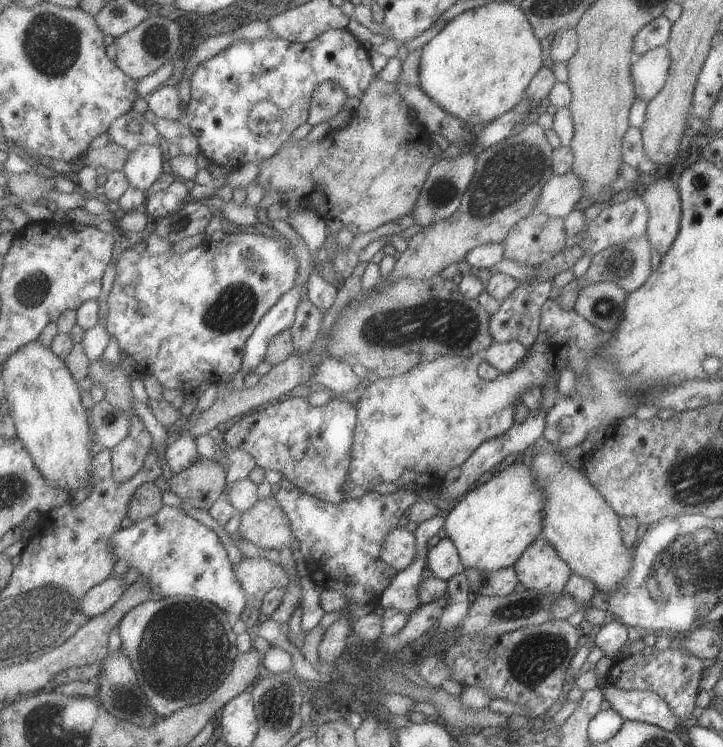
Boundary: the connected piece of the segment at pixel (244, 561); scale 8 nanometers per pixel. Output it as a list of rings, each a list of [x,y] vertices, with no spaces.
[[[243,556],[234,566],[237,578],[248,596],[248,604],[240,614],[240,620],[253,632],[264,618],[261,613],[263,598],[274,588],[287,588],[291,578],[282,564],[277,565],[261,557]]]

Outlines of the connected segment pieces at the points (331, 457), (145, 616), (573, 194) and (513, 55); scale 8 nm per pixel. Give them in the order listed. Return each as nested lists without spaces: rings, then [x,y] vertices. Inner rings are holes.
[[[305,397],[268,404],[233,421],[224,429],[223,440],[234,448],[249,453],[256,464],[276,470],[295,487],[330,503],[345,501],[343,486],[349,480],[358,409],[342,398],[329,400],[319,407],[311,406]]]
[[[175,595],[145,601],[128,612],[118,626],[121,649],[131,659],[138,672],[141,688],[151,701],[152,707],[165,718],[182,708],[207,700],[228,678],[236,663],[238,635],[226,610],[208,600]]]
[[[573,172],[551,175],[543,185],[534,212],[557,218],[565,218],[584,194],[582,180]]]
[[[511,1],[490,2],[469,9],[457,16],[437,33],[422,52],[421,88],[447,112],[464,120],[470,126],[488,125],[492,120],[512,111],[527,98],[528,88],[535,75],[545,66],[545,44],[536,37],[533,25],[525,11]]]

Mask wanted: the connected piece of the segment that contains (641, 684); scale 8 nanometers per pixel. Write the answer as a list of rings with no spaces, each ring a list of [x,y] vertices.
[[[674,644],[661,651],[652,646],[644,647],[636,654],[623,653],[616,658],[605,674],[605,680],[623,690],[635,689],[658,694],[681,724],[689,724],[693,722],[691,710],[695,708],[695,697],[700,691],[699,680],[703,669],[701,659],[684,652]]]

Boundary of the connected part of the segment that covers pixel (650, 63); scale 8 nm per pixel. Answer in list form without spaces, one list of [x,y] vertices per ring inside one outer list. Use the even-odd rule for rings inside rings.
[[[664,44],[632,58],[630,75],[637,99],[646,104],[665,84],[670,65],[670,52]]]

